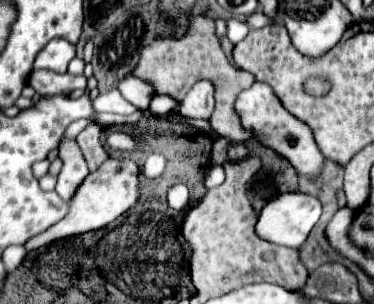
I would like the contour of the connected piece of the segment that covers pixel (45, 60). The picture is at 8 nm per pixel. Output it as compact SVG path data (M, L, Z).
M54 37L34 61L34 69L50 69L56 73L66 73L68 63L76 57L76 47L60 37Z

